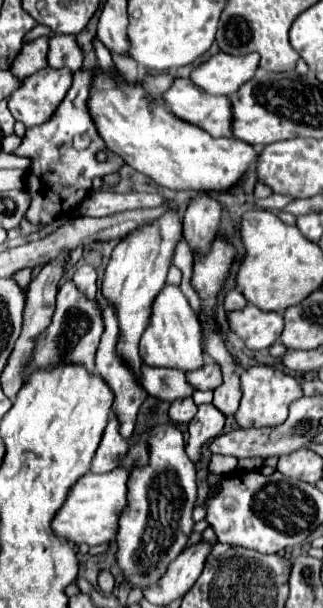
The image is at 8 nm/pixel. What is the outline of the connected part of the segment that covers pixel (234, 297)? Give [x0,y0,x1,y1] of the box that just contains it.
[223,288,247,312]

